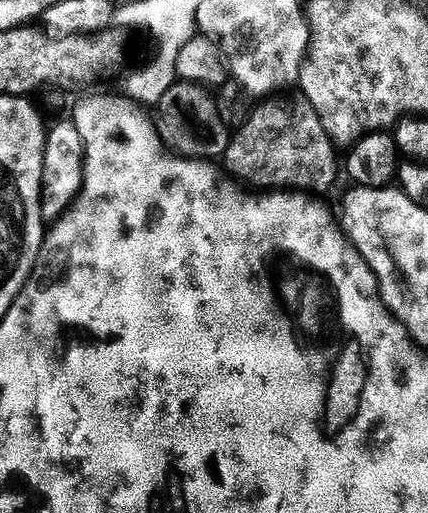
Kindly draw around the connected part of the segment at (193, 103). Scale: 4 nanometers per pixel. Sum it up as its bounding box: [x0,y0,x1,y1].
[156,80,231,159]

